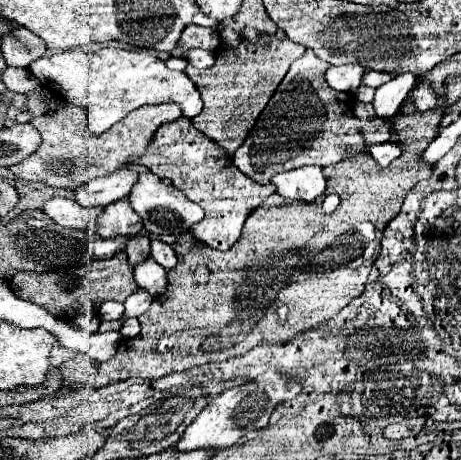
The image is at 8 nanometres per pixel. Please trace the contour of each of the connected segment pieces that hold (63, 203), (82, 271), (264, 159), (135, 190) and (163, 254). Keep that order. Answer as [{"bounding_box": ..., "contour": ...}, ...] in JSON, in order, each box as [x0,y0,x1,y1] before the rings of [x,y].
[{"bounding_box":[42,197,102,229],"contour":[[[52,197],[44,203],[42,211],[54,219],[56,223],[60,223],[62,227],[70,227],[70,229],[88,229],[92,227],[94,219],[98,217],[98,213],[102,211],[100,207],[96,209],[86,209],[80,207],[74,199],[66,199],[66,197]]]},{"bounding_box":[10,251,138,321],"contour":[[[126,251],[116,253],[112,259],[94,261],[94,263],[70,269],[70,271],[50,271],[50,273],[20,271],[12,277],[10,287],[20,299],[36,303],[64,321],[72,321],[78,313],[98,315],[98,309],[104,301],[124,303],[126,297],[138,291],[138,285],[132,275],[132,267],[128,265],[128,259],[126,259]]]},{"bounding_box":[232,51,390,185],"contour":[[[306,51],[292,63],[244,145],[240,145],[232,157],[234,165],[244,175],[260,185],[266,185],[276,173],[304,165],[328,167],[338,163],[346,153],[368,151],[370,145],[388,141],[390,125],[380,117],[368,121],[356,119],[352,113],[356,99],[350,93],[334,91],[326,83],[324,73],[328,67],[330,63],[318,59],[314,51]]]},{"bounding_box":[128,171,204,235],"contour":[[[150,171],[138,175],[138,181],[134,183],[128,199],[130,199],[130,205],[134,207],[134,211],[142,217],[142,225],[146,227],[146,231],[152,235],[168,235],[168,233],[180,235],[180,233],[188,231],[194,223],[200,223],[204,217],[204,211],[200,205],[190,201],[174,185],[164,185],[162,179]]]},{"bounding_box":[150,237,176,269],"contour":[[[152,237],[152,243],[150,243],[150,257],[160,263],[164,269],[172,269],[176,265],[176,253],[172,249],[172,245],[160,241],[158,237]]]}]

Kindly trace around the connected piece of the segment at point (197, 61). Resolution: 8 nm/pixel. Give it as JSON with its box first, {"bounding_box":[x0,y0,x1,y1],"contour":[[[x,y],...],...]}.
{"bounding_box":[186,48,216,69],"contour":[[[195,48],[186,52],[186,60],[199,69],[210,68],[215,63],[215,59],[216,55],[213,50]]]}

